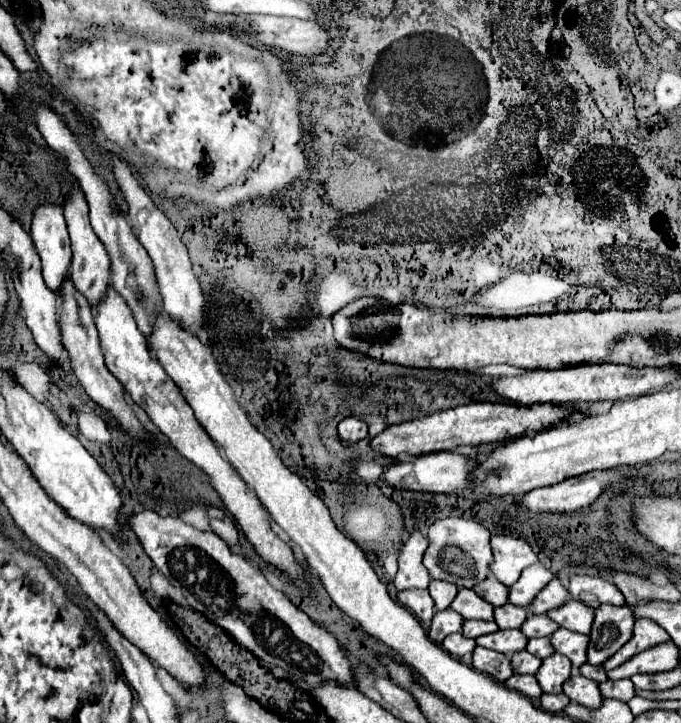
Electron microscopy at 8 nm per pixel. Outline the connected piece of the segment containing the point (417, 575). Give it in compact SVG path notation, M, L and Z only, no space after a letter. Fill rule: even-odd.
M414 531L410 539L404 543L398 555L398 573L394 577L394 585L398 591L404 589L426 589L430 583L430 575L422 565L422 555L428 547L428 539Z

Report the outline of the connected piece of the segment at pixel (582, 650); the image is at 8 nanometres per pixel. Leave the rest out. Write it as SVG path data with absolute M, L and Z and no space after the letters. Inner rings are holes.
M558 629L556 633L552 633L550 641L558 653L566 655L572 661L574 673L582 663L586 663L586 649L588 649L588 641L590 641L588 635L580 635L580 633L568 631L568 629Z

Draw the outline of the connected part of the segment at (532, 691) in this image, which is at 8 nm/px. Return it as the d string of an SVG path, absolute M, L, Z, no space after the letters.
M512 675L508 681L504 681L504 685L508 685L510 689L514 689L530 699L538 699L542 695L542 689L534 675Z

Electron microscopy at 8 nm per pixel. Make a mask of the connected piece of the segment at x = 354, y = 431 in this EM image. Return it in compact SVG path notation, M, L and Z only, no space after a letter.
M346 417L338 425L338 437L346 447L354 447L368 437L368 425L356 417Z

